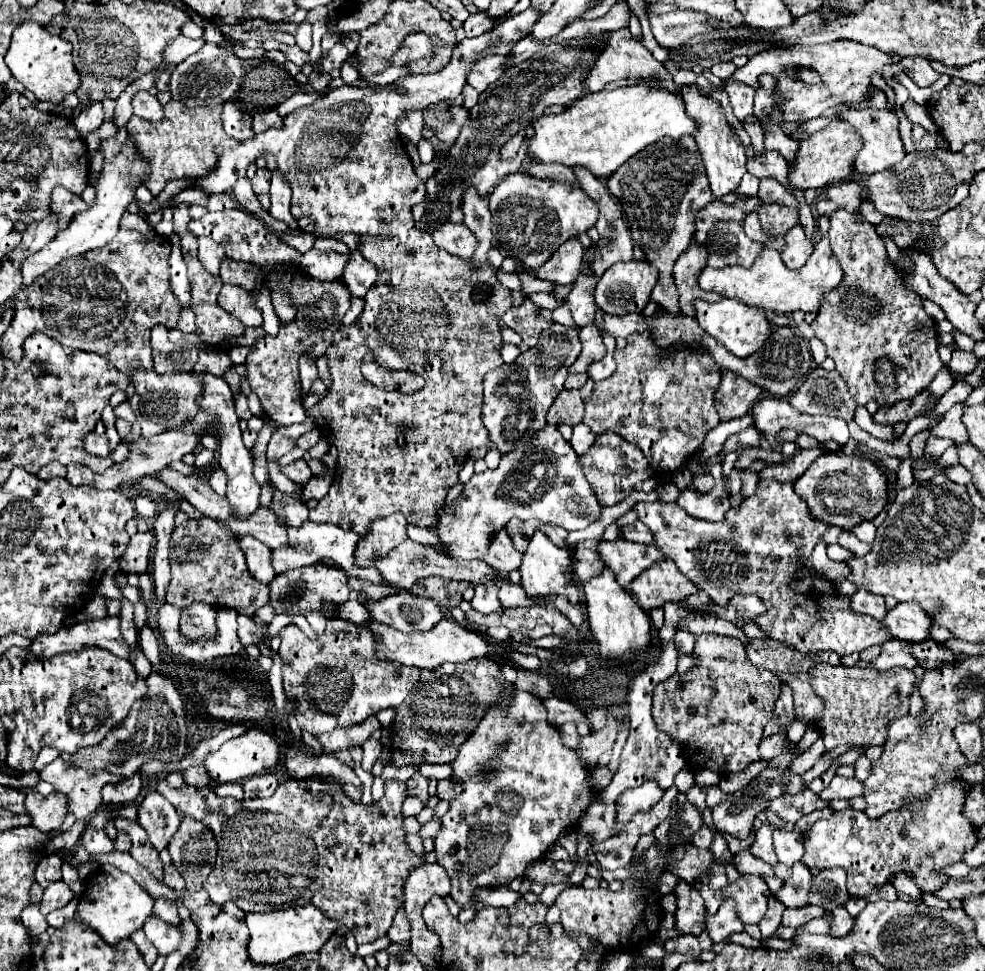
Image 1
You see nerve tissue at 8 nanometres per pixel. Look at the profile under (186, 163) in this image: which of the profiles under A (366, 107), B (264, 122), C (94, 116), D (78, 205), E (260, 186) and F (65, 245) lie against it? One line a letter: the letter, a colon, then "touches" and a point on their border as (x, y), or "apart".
A: touches (216, 160)
B: apart
C: apart
D: apart
E: apart
F: touches (140, 158)

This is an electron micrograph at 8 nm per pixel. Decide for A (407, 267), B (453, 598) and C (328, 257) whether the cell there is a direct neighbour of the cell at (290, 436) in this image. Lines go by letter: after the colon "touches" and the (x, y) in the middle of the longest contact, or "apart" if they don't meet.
A: touches (313, 419)
B: apart
C: apart

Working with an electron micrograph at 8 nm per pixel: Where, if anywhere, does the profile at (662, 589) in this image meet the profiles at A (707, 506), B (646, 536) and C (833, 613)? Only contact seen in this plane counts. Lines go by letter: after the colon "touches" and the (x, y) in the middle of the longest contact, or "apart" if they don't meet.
A: apart
B: apart
C: touches (690, 581)

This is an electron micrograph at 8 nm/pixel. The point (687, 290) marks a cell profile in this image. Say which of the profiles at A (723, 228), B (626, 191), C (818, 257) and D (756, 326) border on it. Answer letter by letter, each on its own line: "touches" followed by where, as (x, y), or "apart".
A: touches (708, 252)
B: touches (673, 277)
C: touches (704, 289)
D: touches (703, 299)

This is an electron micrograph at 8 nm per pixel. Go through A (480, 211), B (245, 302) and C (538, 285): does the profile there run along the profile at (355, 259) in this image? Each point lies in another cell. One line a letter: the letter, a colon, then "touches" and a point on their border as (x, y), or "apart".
A: apart
B: apart
C: apart

